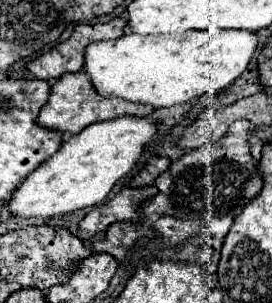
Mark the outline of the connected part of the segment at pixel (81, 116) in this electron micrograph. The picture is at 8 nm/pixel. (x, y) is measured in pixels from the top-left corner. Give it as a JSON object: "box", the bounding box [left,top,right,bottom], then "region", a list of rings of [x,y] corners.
{"box":[36,72,154,134],"region":[[[76,72],[76,74],[66,74],[58,82],[52,84],[50,98],[42,106],[36,122],[38,122],[38,126],[58,130],[62,134],[66,134],[66,132],[78,134],[82,128],[86,128],[94,122],[104,122],[104,120],[112,120],[112,118],[120,118],[120,116],[150,116],[152,110],[154,110],[152,106],[130,104],[122,98],[102,98],[94,90],[90,78],[84,72]]]}

